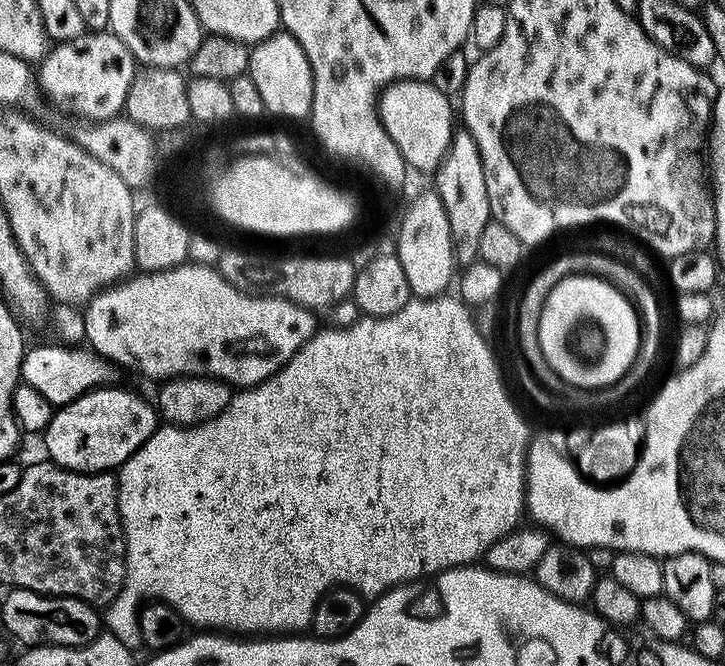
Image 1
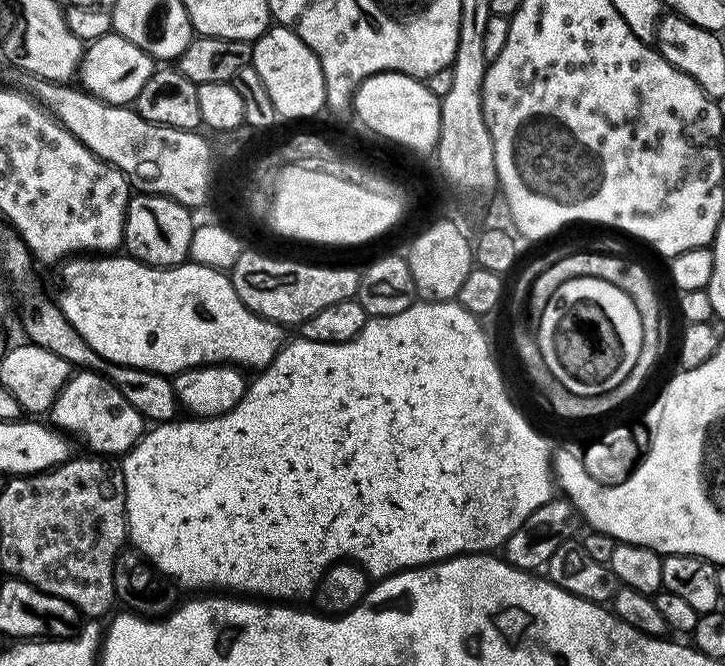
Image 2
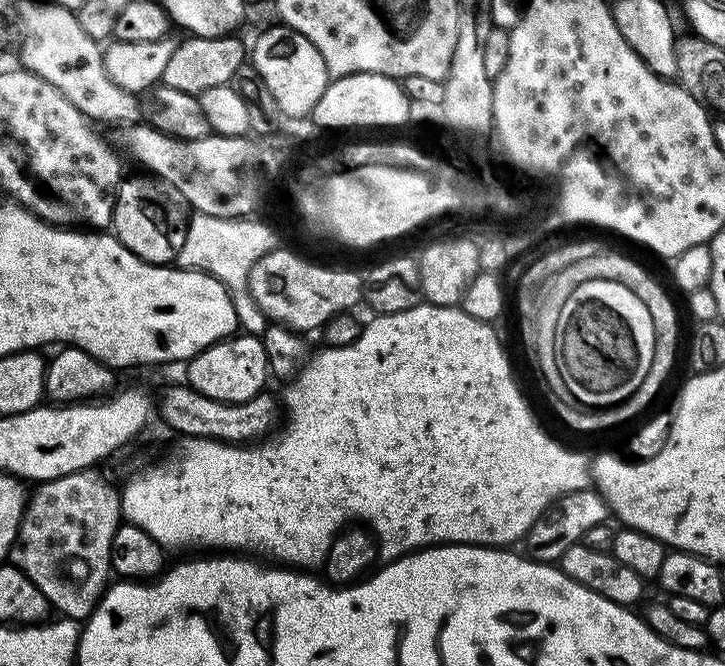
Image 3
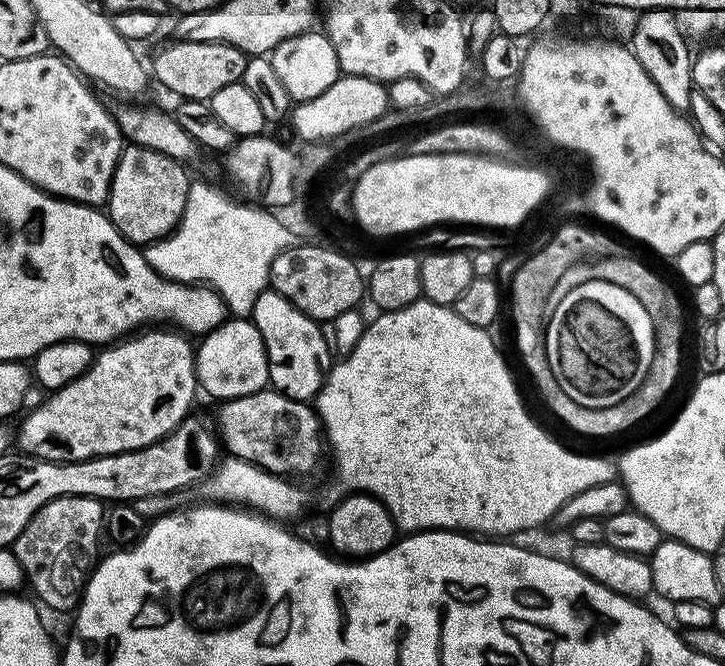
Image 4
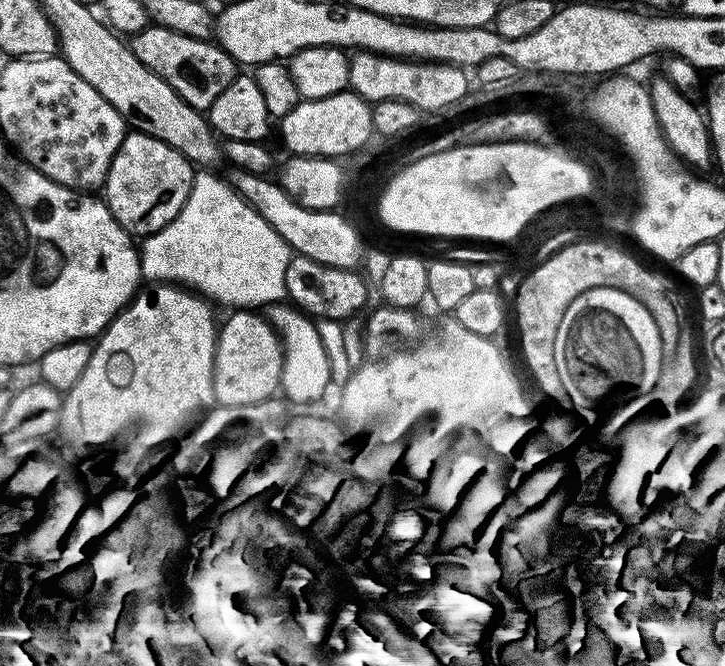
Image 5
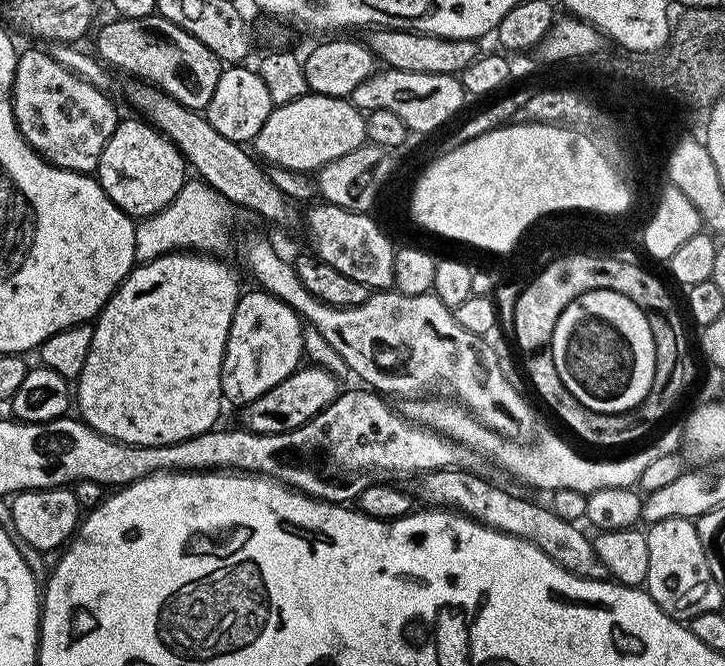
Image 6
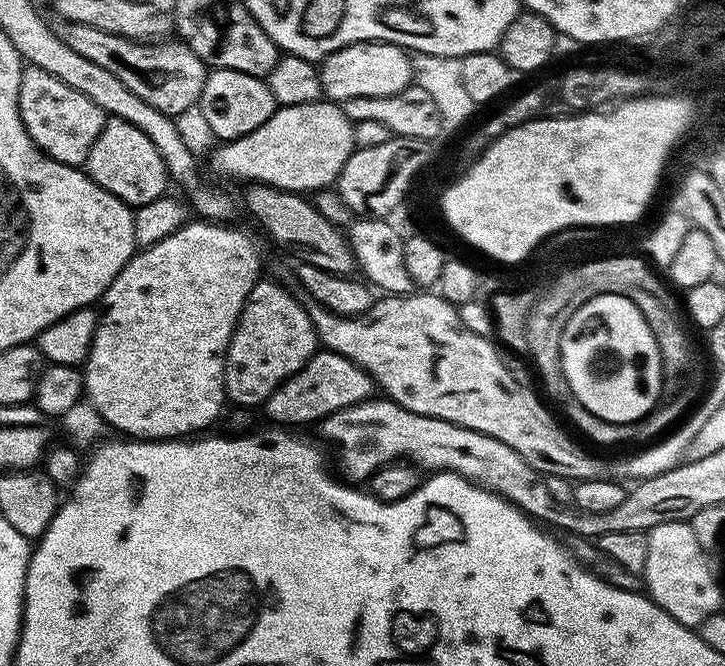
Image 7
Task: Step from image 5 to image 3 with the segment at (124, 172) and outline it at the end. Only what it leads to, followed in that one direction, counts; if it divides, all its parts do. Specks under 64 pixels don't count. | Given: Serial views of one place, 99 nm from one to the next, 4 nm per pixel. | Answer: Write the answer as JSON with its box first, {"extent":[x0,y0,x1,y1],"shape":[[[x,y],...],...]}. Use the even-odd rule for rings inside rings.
{"extent":[111,174,190,266],"shape":[[[139,174],[121,179],[116,192],[116,205],[112,215],[111,231],[116,239],[147,264],[168,266],[179,257],[182,242],[186,242],[186,230],[190,219],[189,205],[172,184],[152,174]]]}

